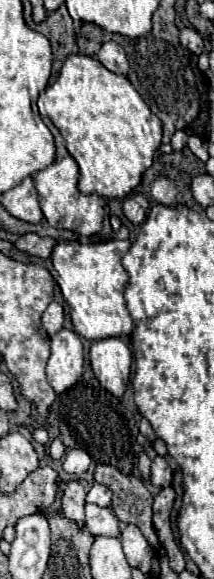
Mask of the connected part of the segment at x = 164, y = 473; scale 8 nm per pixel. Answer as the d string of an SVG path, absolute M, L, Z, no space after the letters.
M157 456L153 460L153 466L151 466L151 484L163 488L163 486L171 484L171 478L173 478L173 472L171 472L167 460L161 458L161 456Z

